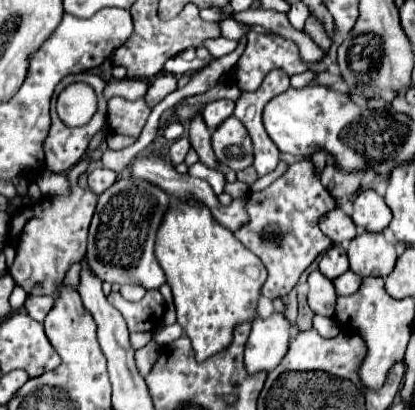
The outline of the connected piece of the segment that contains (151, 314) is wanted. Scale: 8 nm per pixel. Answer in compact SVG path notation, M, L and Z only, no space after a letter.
M149 290L139 302L129 302L119 292L111 292L107 300L123 314L129 332L151 332L161 324L165 314L165 300L159 290Z

